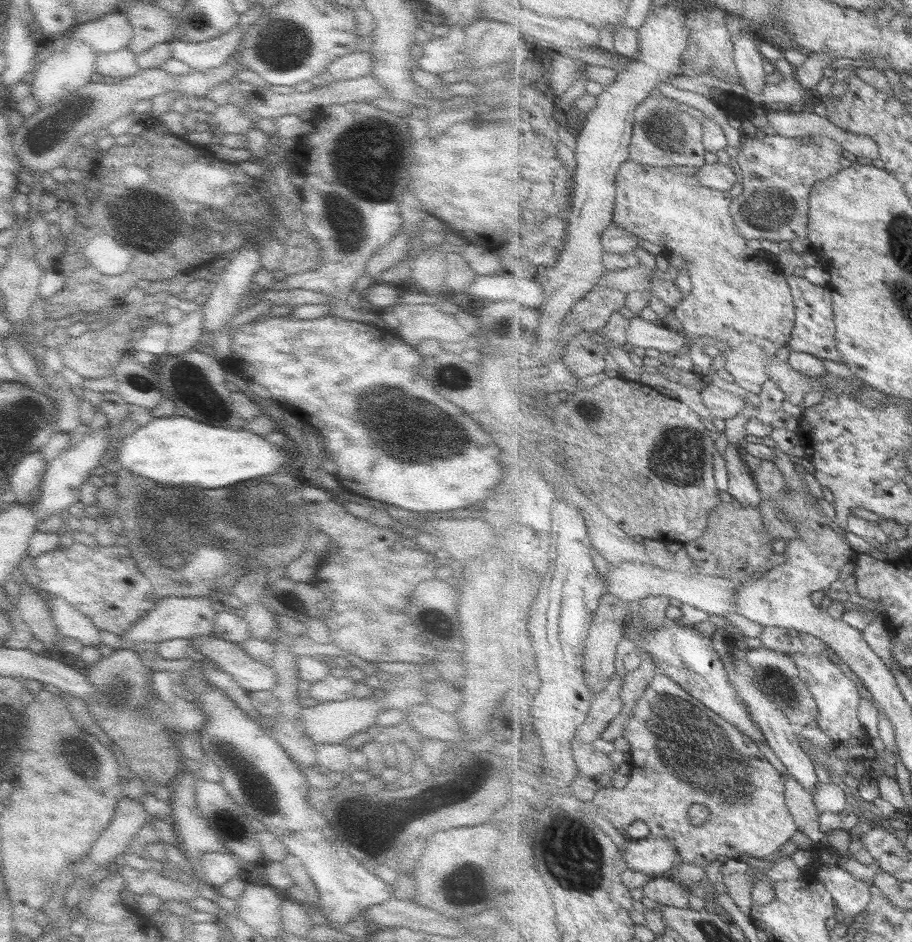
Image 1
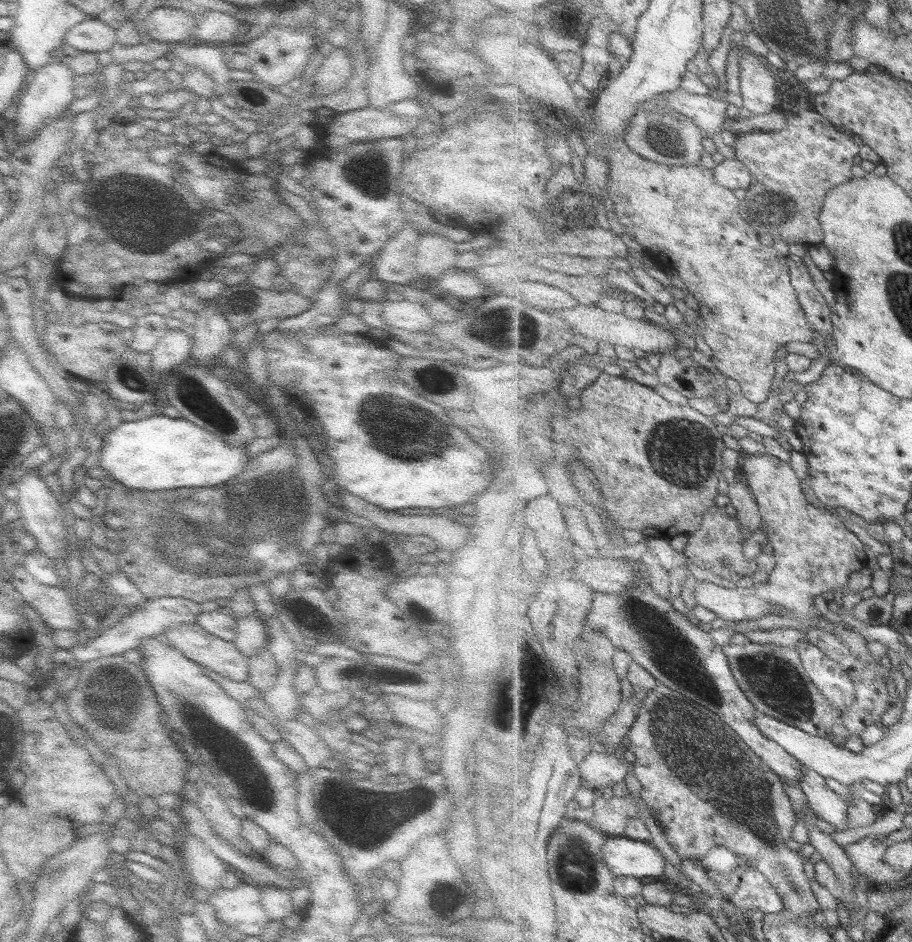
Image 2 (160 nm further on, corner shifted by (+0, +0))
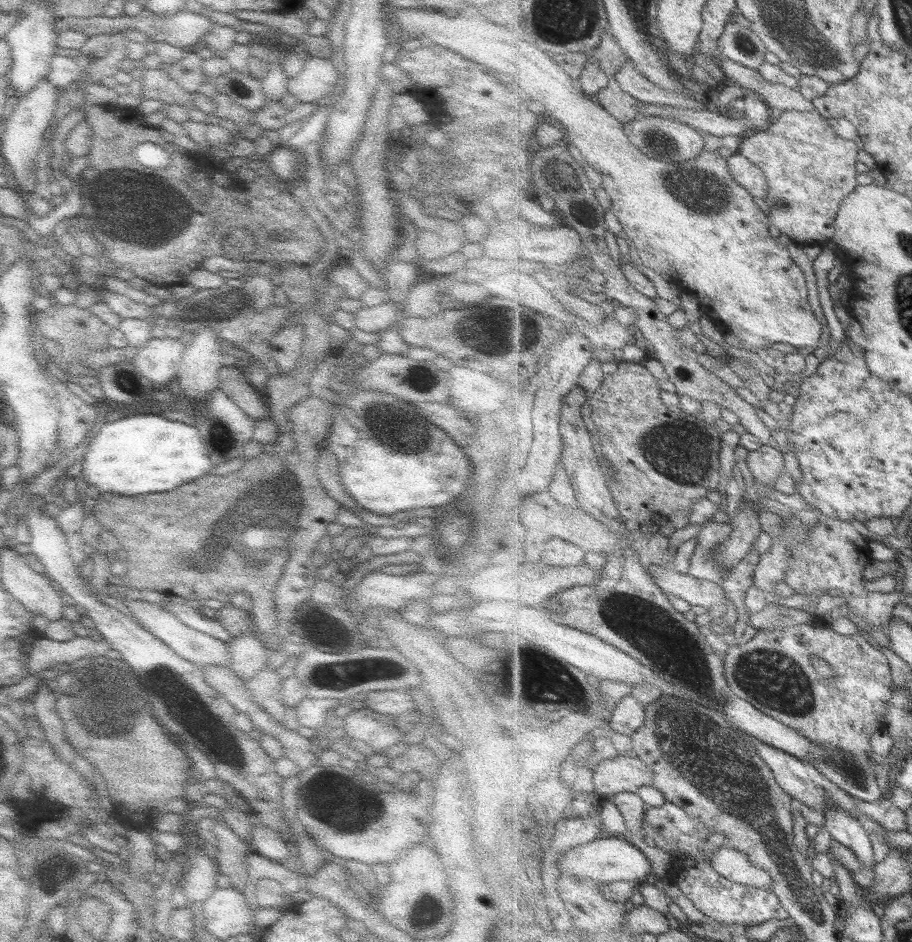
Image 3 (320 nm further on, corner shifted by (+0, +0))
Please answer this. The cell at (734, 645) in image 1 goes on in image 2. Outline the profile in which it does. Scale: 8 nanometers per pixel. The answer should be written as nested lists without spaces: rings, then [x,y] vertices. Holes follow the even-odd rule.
[[[804,766],[799,788],[805,794],[811,809],[818,818],[831,824],[835,830],[847,830],[849,804],[839,794],[829,788],[827,779],[815,770]]]

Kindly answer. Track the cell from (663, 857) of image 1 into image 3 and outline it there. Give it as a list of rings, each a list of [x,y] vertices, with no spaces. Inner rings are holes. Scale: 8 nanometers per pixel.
[[[602,835],[599,838],[567,850],[565,862],[561,862],[561,872],[573,879],[591,879],[595,883],[607,885],[615,882],[633,882],[637,885],[647,884],[647,876],[651,874],[649,858],[625,841],[622,836]]]

